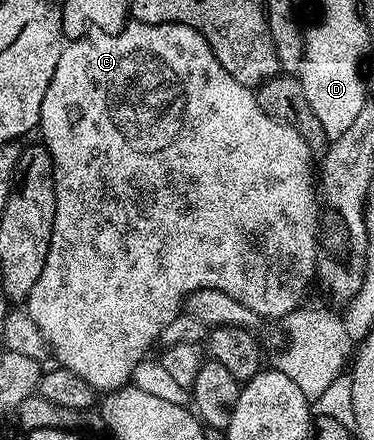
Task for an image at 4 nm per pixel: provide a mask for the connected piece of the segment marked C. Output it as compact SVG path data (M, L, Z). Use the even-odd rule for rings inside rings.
M131 22L120 32L91 32L80 40L64 43L49 90L45 90L45 102L41 102L38 131L43 132L41 143L49 150L53 162L55 217L49 254L41 278L37 278L37 286L33 286L26 298L25 311L47 339L53 360L55 356L54 363L89 382L96 393L114 392L130 381L133 366L150 353L147 351L151 343L158 341L165 326L181 313L183 301L198 288L221 290L221 294L229 294L229 298L237 298L241 306L253 310L256 318L268 316L275 321L304 303L303 295L311 284L315 259L319 256L320 201L317 199L317 168L314 163L311 165L313 153L293 126L273 119L257 106L255 92L237 82L237 78L217 62L207 39L197 30L184 24Z

